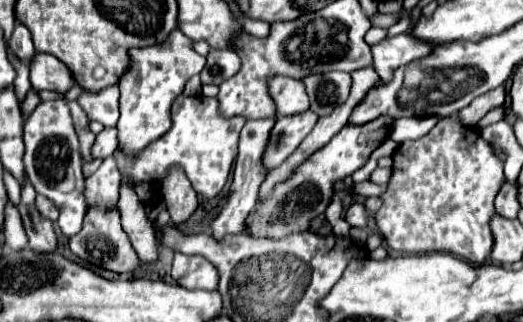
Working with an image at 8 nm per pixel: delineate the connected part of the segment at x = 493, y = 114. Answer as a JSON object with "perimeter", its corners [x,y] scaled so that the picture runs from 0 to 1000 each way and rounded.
{"perimeter":[[[948,332],[948,339],[941,339],[941,345],[914,382],[914,401],[925,401],[925,394],[933,394],[933,388],[941,388],[941,382],[960,376],[960,370],[964,370],[964,339],[960,339],[960,332]]]}

